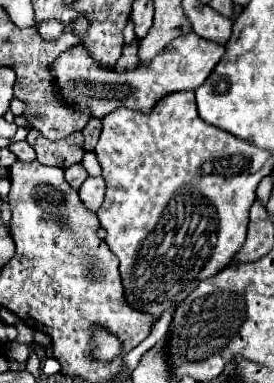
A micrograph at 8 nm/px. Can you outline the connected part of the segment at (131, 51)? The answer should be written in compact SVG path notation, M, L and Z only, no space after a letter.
M134 41L134 43L130 43L130 45L124 47L124 53L118 59L118 63L114 65L114 69L118 73L126 73L126 71L134 71L138 63L140 63L138 61L138 41Z

